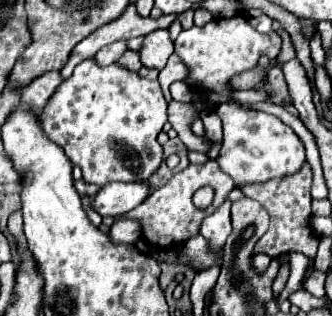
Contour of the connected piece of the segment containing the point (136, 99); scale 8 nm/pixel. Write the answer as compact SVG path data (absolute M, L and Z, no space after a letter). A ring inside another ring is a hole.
M92 59L82 61L44 107L44 131L48 139L64 149L72 165L82 169L82 179L86 183L94 183L98 187L104 187L110 181L148 181L162 163L162 145L156 137L166 121L166 99L158 81L144 79L116 63L110 67L98 67Z

